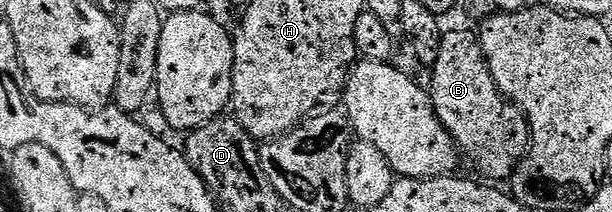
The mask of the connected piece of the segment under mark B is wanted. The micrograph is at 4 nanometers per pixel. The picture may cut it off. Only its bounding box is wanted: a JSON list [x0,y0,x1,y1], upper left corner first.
[428,31,530,182]

